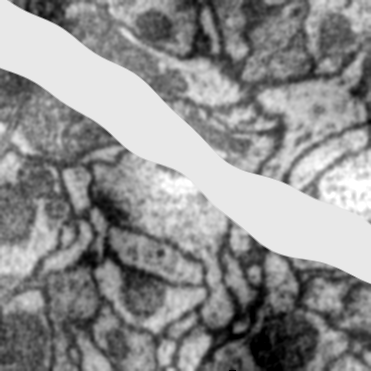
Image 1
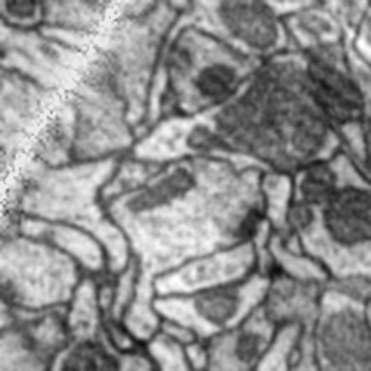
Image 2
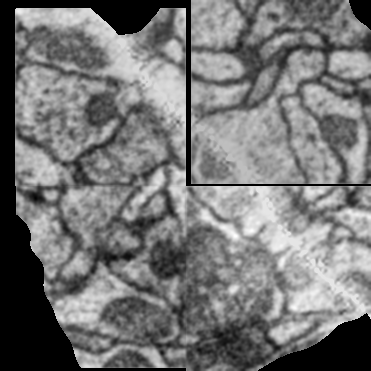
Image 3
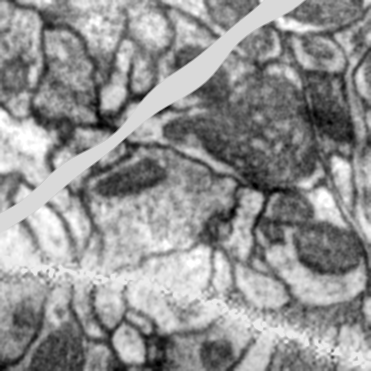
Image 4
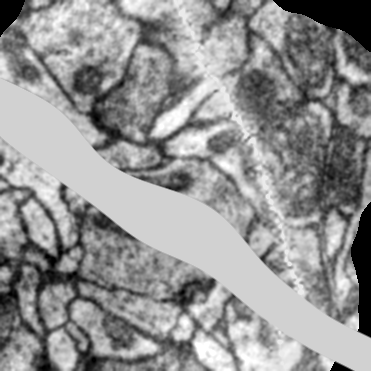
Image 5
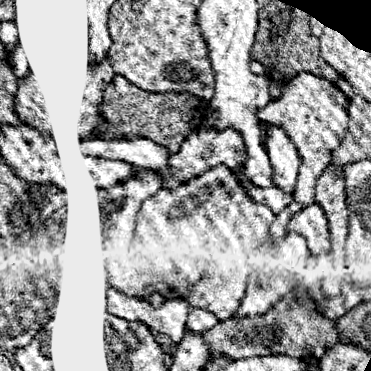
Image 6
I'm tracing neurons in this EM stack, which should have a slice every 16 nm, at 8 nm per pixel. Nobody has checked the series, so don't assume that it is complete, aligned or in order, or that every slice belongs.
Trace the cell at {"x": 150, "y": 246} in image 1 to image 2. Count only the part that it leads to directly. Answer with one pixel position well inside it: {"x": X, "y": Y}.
{"x": 228, "y": 267}

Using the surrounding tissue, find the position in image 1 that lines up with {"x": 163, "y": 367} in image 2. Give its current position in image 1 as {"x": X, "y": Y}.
{"x": 199, "y": 360}

